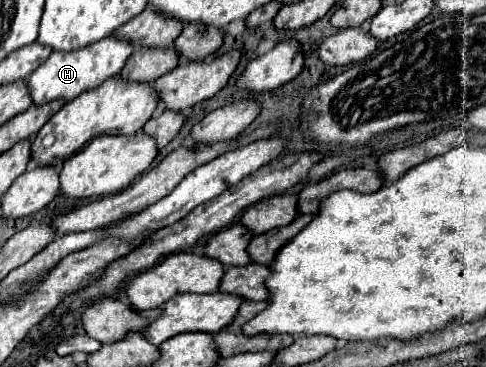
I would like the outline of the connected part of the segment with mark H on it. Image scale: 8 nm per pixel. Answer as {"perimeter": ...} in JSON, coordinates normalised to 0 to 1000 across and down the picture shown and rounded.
{"perimeter":[[[218,101],[198,112],[185,134],[169,134],[169,144],[107,144],[62,210],[58,210],[58,248],[66,264],[66,286],[95,286],[111,270],[128,270],[132,281],[156,270],[173,248],[189,248],[206,237],[218,215],[239,210],[259,161],[272,150],[276,123],[259,112],[243,112],[235,101]]]}

